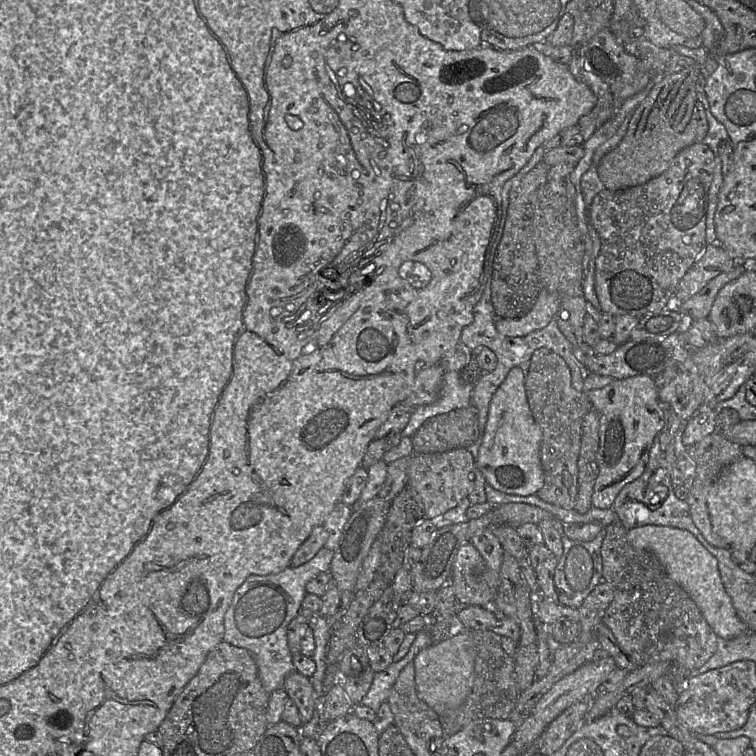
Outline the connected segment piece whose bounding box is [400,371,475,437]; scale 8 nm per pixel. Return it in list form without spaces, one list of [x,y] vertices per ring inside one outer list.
[[[446,371],[439,398],[432,404],[414,407],[408,424],[400,432],[402,437],[412,437],[424,421],[431,417],[471,405],[474,387],[475,384],[466,384],[462,381],[460,372]]]

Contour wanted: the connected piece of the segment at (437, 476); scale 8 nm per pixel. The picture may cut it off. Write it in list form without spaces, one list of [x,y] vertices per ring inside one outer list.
[[[465,448],[442,453],[415,454],[410,457],[407,469],[407,487],[421,501],[424,518],[433,520],[456,507],[469,496],[474,487],[475,456]]]

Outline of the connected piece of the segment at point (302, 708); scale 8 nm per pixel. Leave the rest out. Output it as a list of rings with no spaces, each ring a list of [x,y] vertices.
[[[295,670],[286,677],[283,688],[296,704],[302,725],[308,723],[313,718],[316,709],[310,679]]]

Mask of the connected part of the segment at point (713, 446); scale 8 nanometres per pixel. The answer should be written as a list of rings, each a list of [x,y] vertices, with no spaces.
[[[718,430],[705,436],[699,442],[686,446],[685,454],[676,457],[671,472],[675,495],[688,503],[693,523],[704,539],[714,547],[729,549],[728,542],[717,535],[712,528],[707,508],[707,494],[724,467],[743,457],[742,447],[725,438]]]

